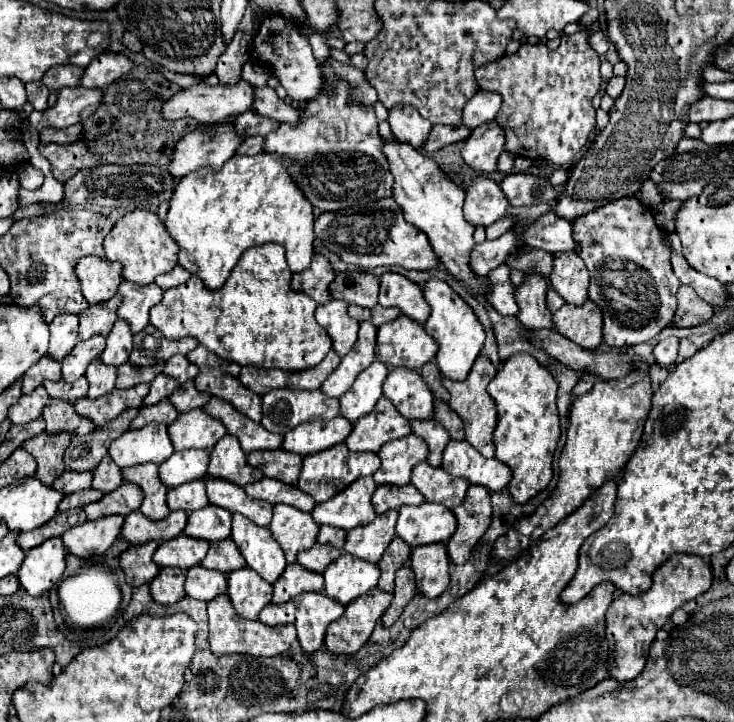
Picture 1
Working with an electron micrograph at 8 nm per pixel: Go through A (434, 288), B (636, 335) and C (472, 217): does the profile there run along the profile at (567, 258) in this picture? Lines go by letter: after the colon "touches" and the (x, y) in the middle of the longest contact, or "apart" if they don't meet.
A: apart
B: touches (587, 272)
C: apart

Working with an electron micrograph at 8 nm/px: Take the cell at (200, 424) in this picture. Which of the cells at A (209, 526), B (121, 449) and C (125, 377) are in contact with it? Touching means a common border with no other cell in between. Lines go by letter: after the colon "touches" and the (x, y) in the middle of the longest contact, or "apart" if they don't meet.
A: apart
B: touches (168, 439)
C: apart

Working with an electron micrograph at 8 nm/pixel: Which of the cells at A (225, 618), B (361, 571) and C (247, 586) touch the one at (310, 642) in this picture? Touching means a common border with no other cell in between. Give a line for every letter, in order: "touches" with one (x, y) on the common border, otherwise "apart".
A: touches (281, 624)
B: touches (333, 599)
C: touches (263, 609)

